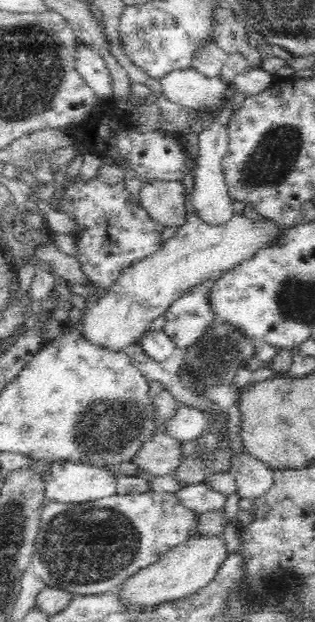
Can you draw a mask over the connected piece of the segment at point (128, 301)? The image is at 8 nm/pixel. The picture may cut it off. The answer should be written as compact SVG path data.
M186 194L186 224L173 237L151 255L126 265L108 289L100 293L95 306L83 311L78 327L86 338L110 349L125 349L138 342L146 333L152 320L166 314L178 298L201 286L202 282L216 282L242 261L252 260L260 250L278 244L286 227L270 217L246 218L234 215L228 222L211 225L200 220L193 211L190 195Z

